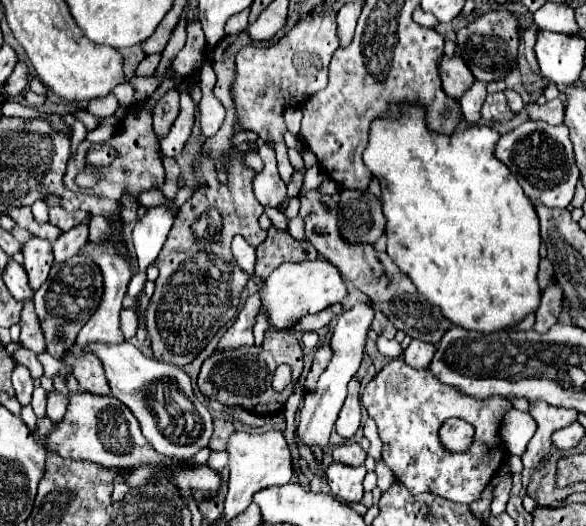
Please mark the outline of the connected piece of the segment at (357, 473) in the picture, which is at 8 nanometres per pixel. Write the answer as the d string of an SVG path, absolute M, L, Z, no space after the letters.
M333 462L327 470L327 484L333 492L335 498L341 502L359 502L363 498L363 476L365 476L365 466L345 466L339 462Z

